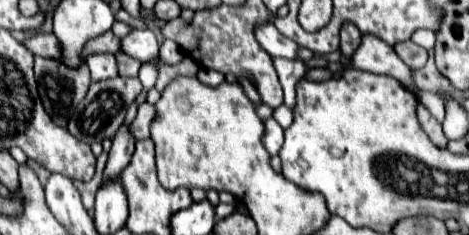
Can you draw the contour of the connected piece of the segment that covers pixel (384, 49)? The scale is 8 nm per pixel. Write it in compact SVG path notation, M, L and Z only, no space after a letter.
M374 35L362 37L362 45L352 55L350 67L370 71L370 73L380 73L380 75L390 75L406 89L408 87L416 89L406 63L400 61L400 57L394 53L394 49L390 45L386 45L382 39L374 37Z

